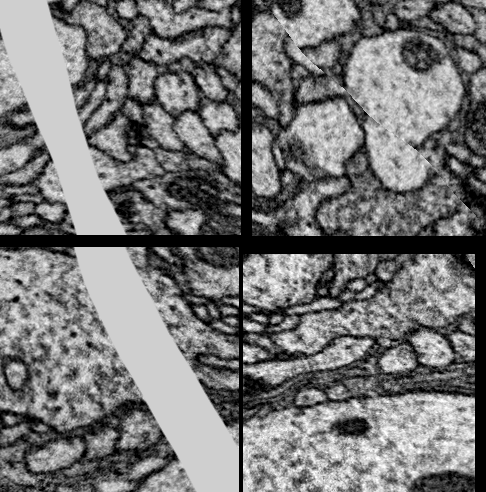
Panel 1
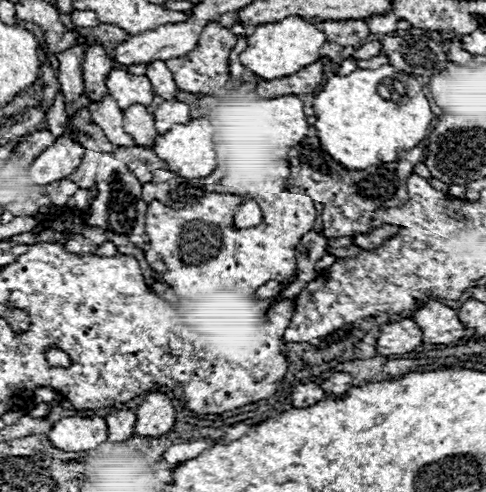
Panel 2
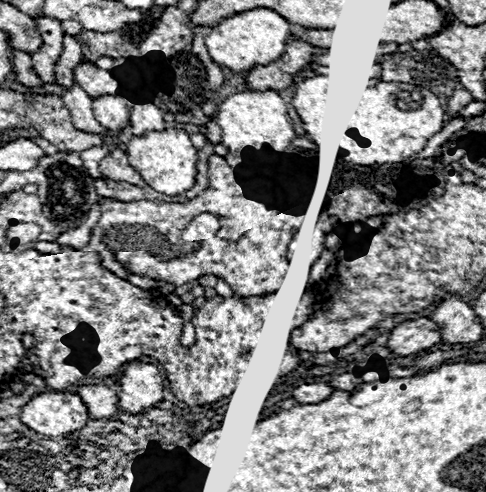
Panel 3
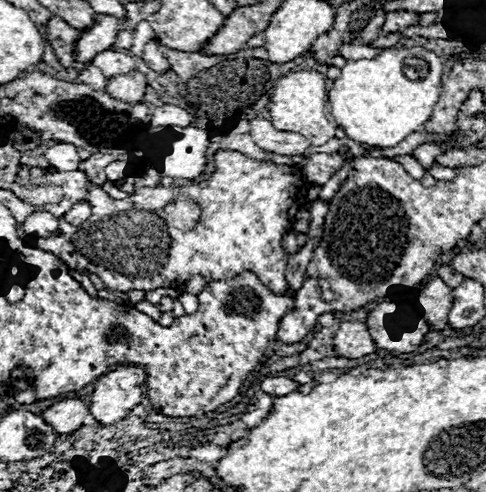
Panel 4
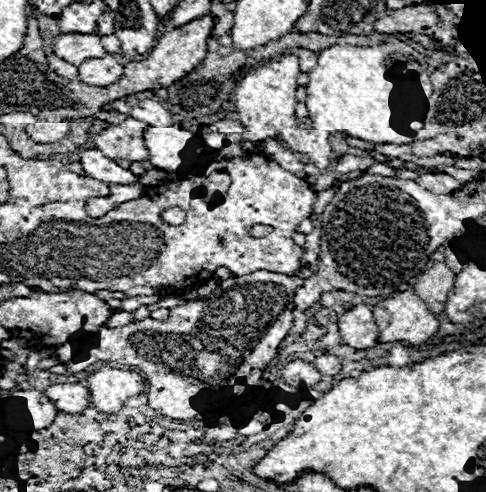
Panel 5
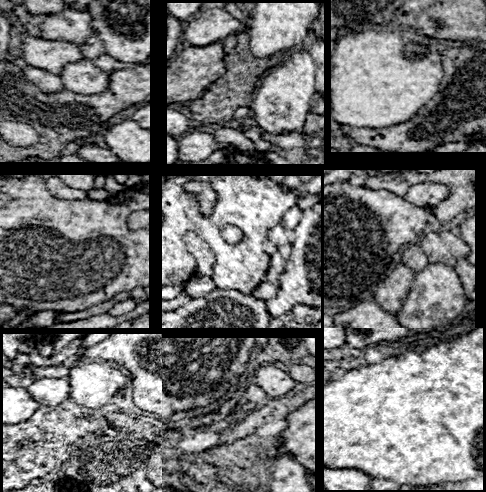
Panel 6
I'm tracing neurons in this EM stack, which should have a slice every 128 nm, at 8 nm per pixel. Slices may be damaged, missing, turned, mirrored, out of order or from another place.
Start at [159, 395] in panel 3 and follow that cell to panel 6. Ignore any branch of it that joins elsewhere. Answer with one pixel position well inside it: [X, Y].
[92, 385]

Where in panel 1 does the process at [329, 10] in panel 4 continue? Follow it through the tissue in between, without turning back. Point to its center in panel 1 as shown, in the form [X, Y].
[303, 16]

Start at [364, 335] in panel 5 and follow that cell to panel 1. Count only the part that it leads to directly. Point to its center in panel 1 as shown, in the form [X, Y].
[402, 360]

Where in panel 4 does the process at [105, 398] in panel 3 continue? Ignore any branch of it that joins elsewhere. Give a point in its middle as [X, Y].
[67, 416]

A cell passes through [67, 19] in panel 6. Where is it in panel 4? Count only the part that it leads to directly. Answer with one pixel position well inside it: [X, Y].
[96, 39]

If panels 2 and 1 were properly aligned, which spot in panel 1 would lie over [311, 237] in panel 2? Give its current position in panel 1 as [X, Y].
[321, 273]

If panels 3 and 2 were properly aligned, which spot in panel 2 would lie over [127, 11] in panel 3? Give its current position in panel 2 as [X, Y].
[155, 13]

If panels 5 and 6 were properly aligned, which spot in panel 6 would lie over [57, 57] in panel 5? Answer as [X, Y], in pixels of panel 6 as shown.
[44, 73]

